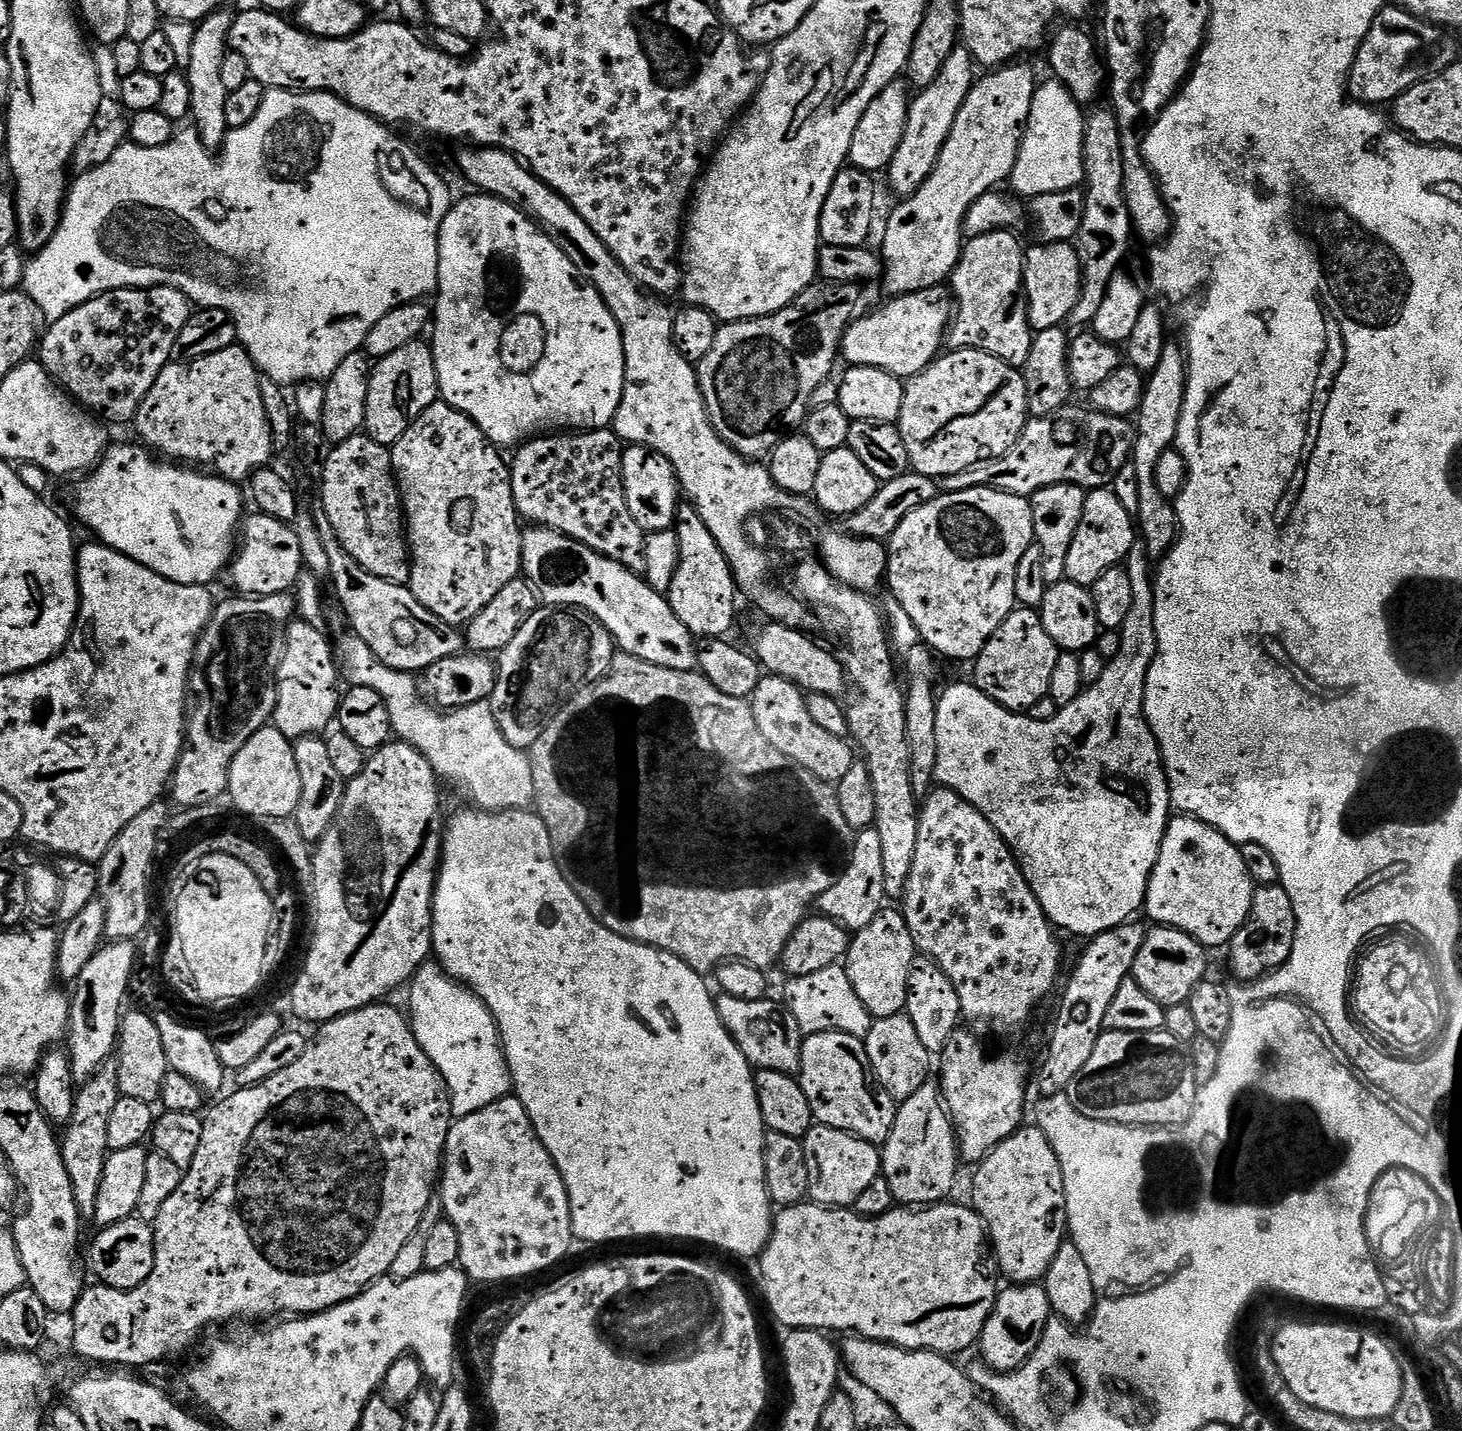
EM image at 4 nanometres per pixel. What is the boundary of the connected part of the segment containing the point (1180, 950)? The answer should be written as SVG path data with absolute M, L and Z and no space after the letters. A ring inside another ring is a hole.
M1152 926L1145 931L1142 950L1138 950L1138 958L1134 958L1131 979L1136 980L1138 986L1142 986L1142 990L1146 990L1146 994L1150 994L1150 998L1154 998L1154 1002L1163 1004L1165 1009L1173 1008L1179 1004L1187 1004L1197 986L1203 984L1206 979L1204 971L1208 968L1207 955L1209 956L1209 953L1204 945L1199 944L1190 934L1177 928Z

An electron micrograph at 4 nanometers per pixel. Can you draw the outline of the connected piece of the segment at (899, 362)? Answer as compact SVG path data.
M943 287L927 288L914 294L897 296L887 302L889 304L874 309L869 316L861 315L848 325L848 329L844 331L843 359L848 359L847 363L857 368L886 370L901 378L917 376L923 368L928 367L933 360L941 355L942 349L945 347L946 331L952 317L949 293Z

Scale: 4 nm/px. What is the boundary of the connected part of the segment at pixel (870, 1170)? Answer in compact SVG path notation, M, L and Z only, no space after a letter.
M816 1124L802 1137L806 1154L806 1170L810 1174L808 1200L834 1208L855 1205L858 1194L882 1175L880 1171L881 1149L868 1140L861 1140L850 1132L834 1130L825 1124Z

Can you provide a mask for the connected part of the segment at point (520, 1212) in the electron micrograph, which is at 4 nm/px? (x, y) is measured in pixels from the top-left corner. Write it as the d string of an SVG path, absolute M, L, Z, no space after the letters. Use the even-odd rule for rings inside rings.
M514 1094L453 1123L444 1147L438 1199L443 1204L443 1215L458 1230L458 1243L462 1246L459 1267L469 1281L496 1284L499 1280L520 1280L544 1272L574 1245L570 1202L562 1174L558 1174L558 1166L554 1166L522 1102Z

